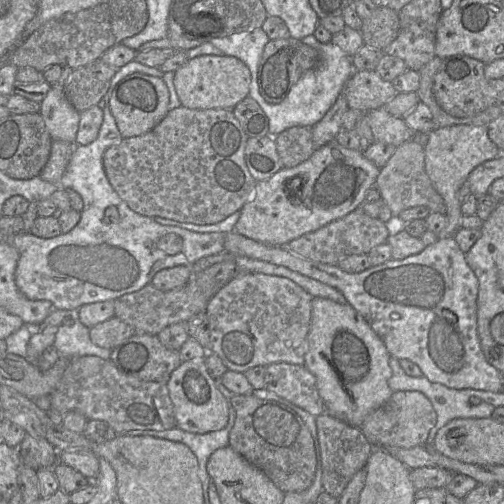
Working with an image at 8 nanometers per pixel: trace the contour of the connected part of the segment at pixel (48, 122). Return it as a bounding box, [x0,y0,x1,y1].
[39,86,80,143]

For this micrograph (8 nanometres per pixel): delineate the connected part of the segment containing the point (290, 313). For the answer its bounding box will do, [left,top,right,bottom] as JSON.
[208,272,312,373]

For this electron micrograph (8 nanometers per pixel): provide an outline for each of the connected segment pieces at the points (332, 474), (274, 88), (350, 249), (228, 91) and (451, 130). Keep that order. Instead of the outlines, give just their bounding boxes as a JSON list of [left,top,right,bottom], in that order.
[[316,413,375,499],[258,38,319,104],[286,207,394,264],[174,55,251,109],[425,125,499,237]]

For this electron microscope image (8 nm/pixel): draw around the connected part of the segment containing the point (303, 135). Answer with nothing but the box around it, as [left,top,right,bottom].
[273,126,317,168]

